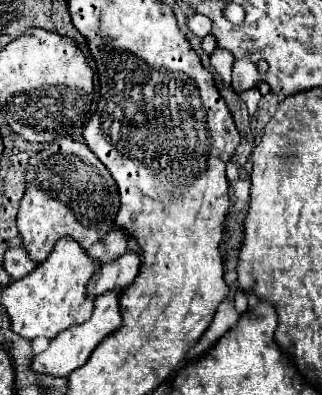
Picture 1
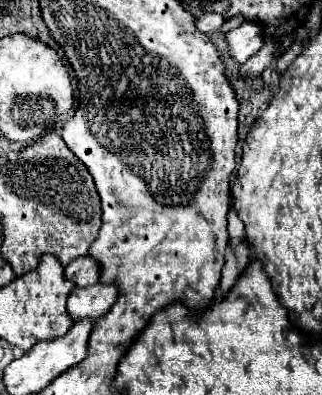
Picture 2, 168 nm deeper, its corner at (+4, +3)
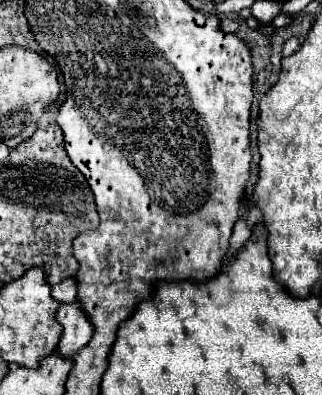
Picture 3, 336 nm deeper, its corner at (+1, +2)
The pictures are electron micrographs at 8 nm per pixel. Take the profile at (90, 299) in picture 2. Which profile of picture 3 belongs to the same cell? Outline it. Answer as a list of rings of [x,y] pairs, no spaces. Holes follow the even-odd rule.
[[[81,302],[61,304],[57,308],[57,320],[63,326],[63,336],[61,336],[57,350],[59,354],[73,358],[91,340],[91,334],[93,334],[91,320],[85,314]]]

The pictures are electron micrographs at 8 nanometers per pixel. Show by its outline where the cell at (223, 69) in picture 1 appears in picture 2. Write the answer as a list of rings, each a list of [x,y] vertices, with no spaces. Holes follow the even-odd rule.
[[[244,21],[240,27],[232,29],[226,39],[230,45],[230,53],[238,63],[246,63],[264,47],[264,33],[260,23],[256,21]]]

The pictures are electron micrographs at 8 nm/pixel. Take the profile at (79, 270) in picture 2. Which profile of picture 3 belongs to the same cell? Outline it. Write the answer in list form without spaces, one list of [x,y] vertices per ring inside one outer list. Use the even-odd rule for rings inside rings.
[[[69,276],[63,282],[55,284],[51,288],[51,294],[53,294],[53,298],[57,298],[63,304],[65,302],[75,302],[75,296],[77,296],[77,280],[75,280],[75,276]]]

